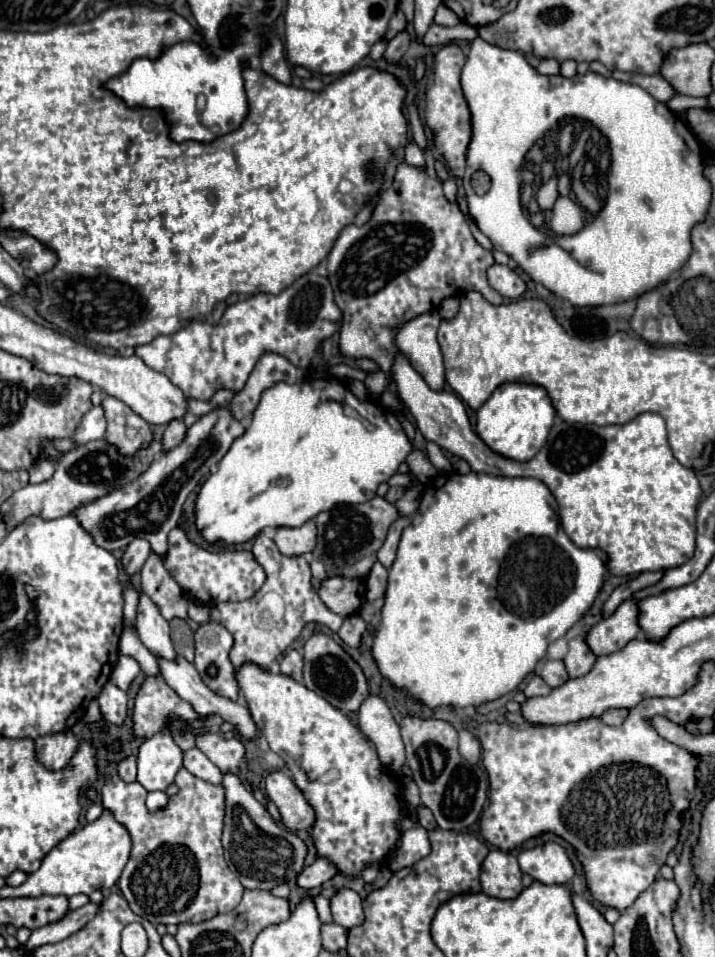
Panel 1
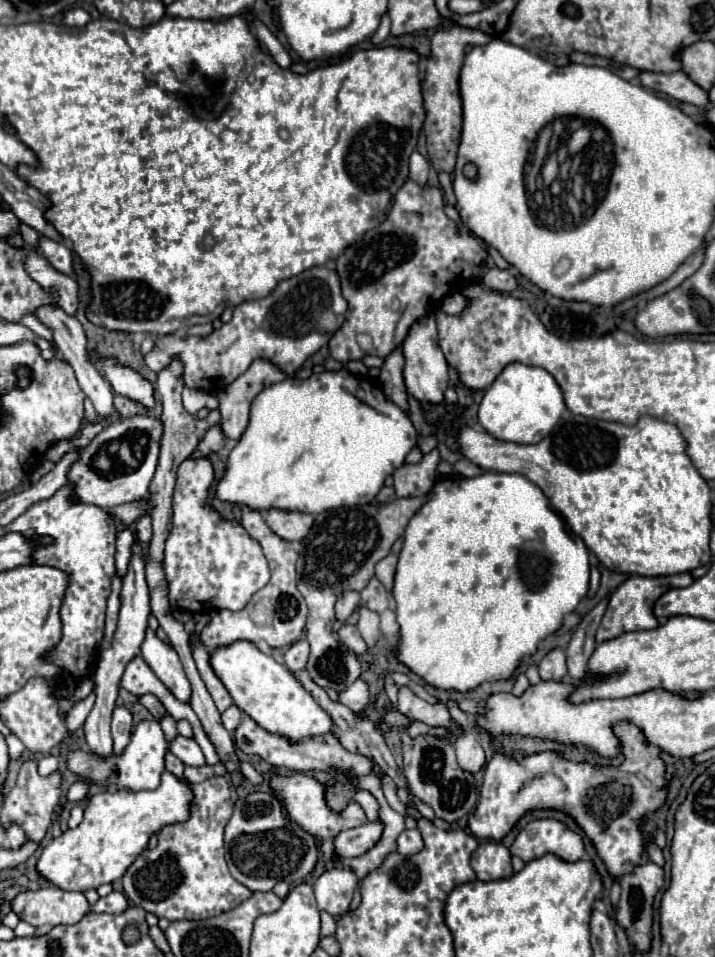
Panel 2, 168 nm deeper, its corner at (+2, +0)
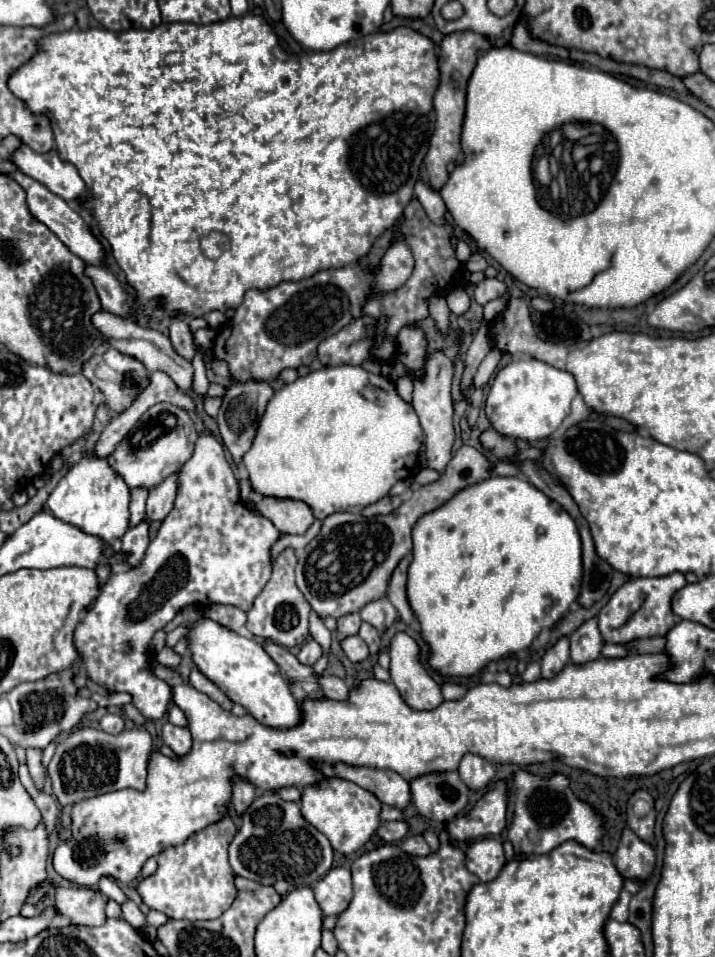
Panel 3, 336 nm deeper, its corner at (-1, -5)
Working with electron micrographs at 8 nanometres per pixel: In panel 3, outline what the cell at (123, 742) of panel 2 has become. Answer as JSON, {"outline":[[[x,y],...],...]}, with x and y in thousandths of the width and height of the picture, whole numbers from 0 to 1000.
{"outline":[[[148,746],[140,752],[140,761],[151,767],[165,767],[173,763],[173,750],[168,746]]]}

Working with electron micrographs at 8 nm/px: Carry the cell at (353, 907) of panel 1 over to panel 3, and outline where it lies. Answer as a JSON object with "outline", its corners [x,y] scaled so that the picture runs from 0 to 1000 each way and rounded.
{"outline":[[[464,907],[453,917],[448,917],[439,926],[442,943],[453,951],[453,955],[473,957],[487,949],[492,940],[492,915],[487,907]]]}

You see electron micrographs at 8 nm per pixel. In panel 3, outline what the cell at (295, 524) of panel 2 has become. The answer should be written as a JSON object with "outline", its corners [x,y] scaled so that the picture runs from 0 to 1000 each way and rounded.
{"outline":[[[366,518],[366,522],[358,525],[358,533],[380,543],[394,558],[425,558],[439,545],[434,529],[420,522]]]}

